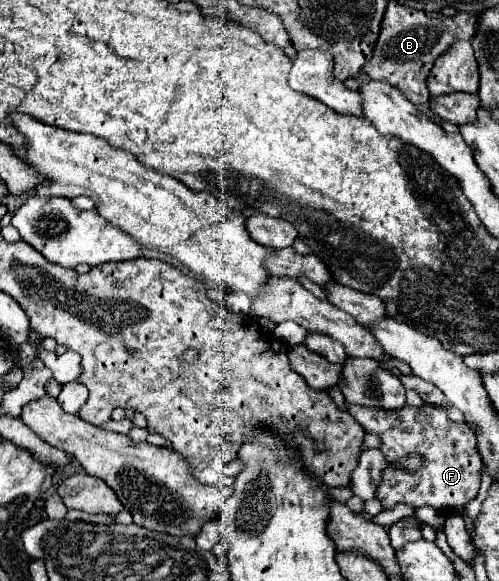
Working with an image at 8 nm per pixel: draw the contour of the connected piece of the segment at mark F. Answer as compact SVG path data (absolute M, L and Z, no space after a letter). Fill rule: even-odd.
M347 404L347 410L367 434L375 434L381 438L379 450L383 452L387 462L401 460L411 452L417 452L425 458L423 472L417 474L399 472L393 466L387 466L381 472L377 500L383 504L383 508L391 508L397 502L407 502L413 508L421 508L429 504L435 510L443 512L447 508L465 506L477 496L481 484L481 456L477 450L475 434L469 426L453 424L445 412L429 404L425 404L423 408L405 406L393 412Z

